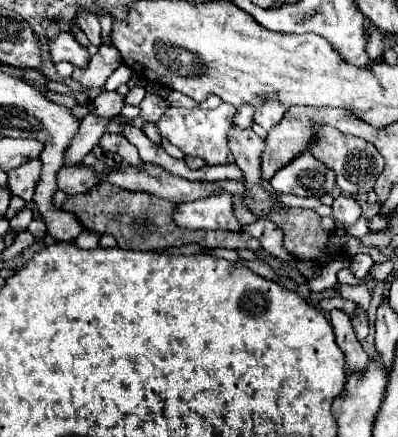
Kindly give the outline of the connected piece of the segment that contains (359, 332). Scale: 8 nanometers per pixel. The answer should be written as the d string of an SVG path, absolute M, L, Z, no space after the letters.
M356 305L356 311L354 311L354 317L352 317L352 325L356 329L356 337L358 341L364 341L366 335L368 335L368 313L364 307Z

